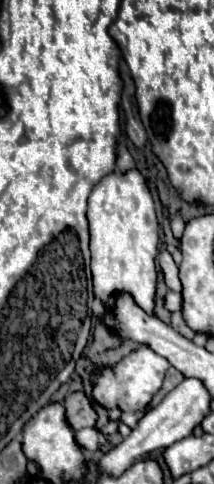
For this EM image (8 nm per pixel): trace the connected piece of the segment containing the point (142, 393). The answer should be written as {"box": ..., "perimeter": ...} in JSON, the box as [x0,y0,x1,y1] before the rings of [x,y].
{"box":[90,346,170,412],"perimeter":[[[140,346],[132,350],[128,356],[124,356],[116,366],[104,372],[96,372],[94,378],[90,378],[90,384],[92,384],[90,398],[96,406],[102,406],[106,410],[112,410],[112,408],[120,408],[122,412],[144,410],[152,402],[154,394],[160,390],[168,368],[170,364],[166,358],[162,358],[148,346]]]}

